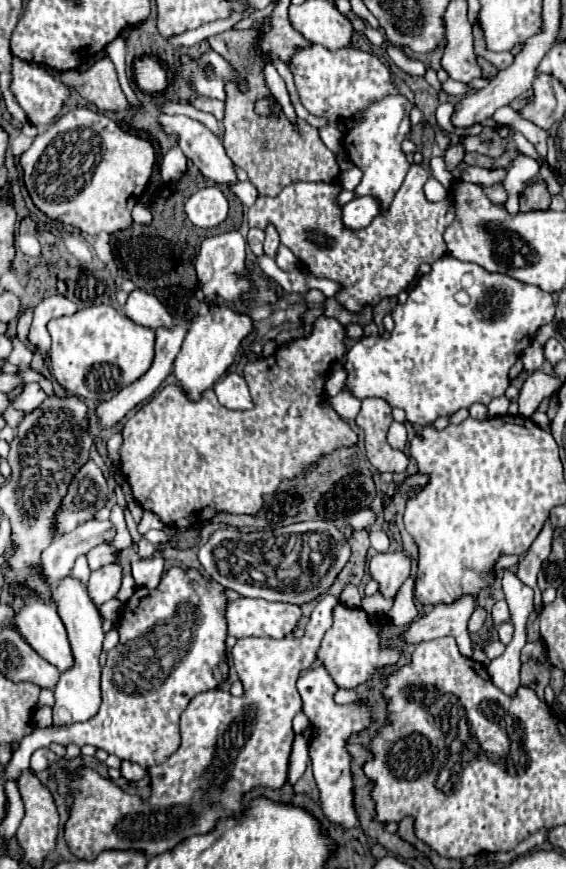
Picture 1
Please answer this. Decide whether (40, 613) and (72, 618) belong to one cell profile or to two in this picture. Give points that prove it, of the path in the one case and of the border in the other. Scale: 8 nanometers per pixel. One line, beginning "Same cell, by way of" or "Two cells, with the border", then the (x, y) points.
Two cells, with the border (54, 603), (57, 605), (59, 616), (61, 617), (63, 624), (65, 625), (74, 658), (74, 666), (70, 670), (67, 670), (67, 672), (60, 673)

